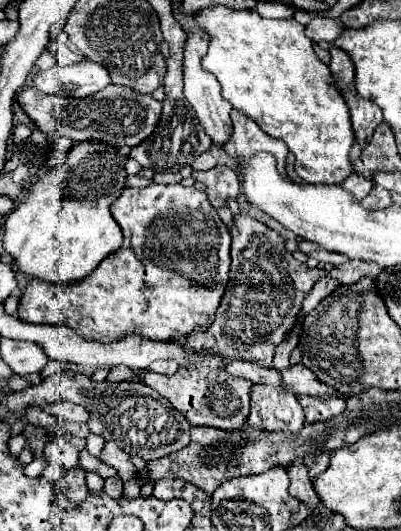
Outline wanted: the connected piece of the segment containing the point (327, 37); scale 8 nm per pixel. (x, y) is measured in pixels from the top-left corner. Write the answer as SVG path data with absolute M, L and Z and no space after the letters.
M312 18L308 24L306 24L306 36L314 42L334 42L336 36L344 30L344 24L338 20L338 18Z

